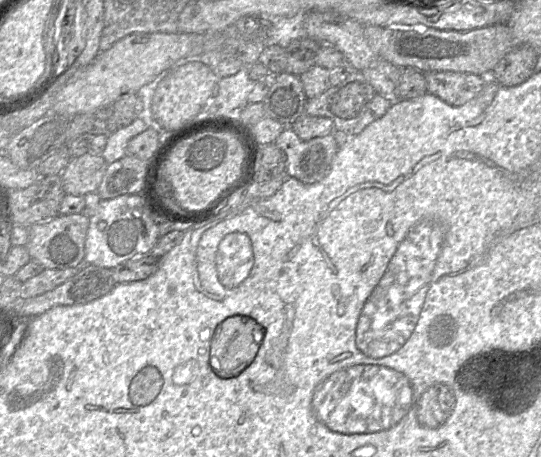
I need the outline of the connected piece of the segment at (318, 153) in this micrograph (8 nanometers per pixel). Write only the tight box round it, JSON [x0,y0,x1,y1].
[274,126,339,184]

